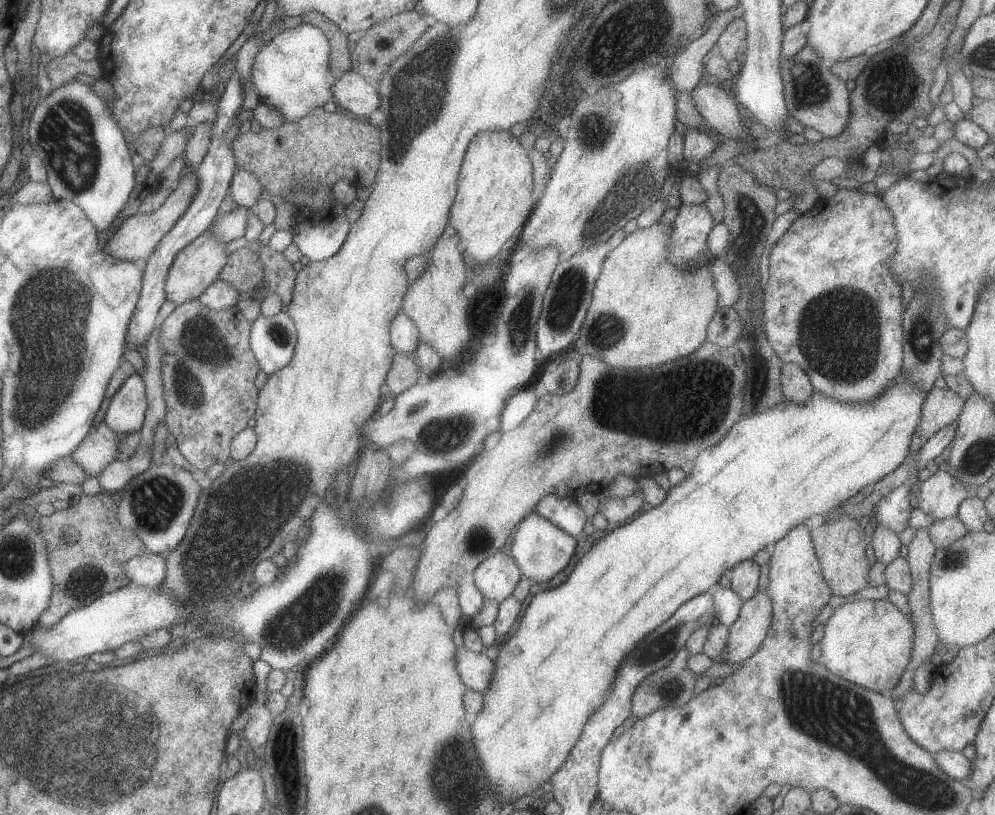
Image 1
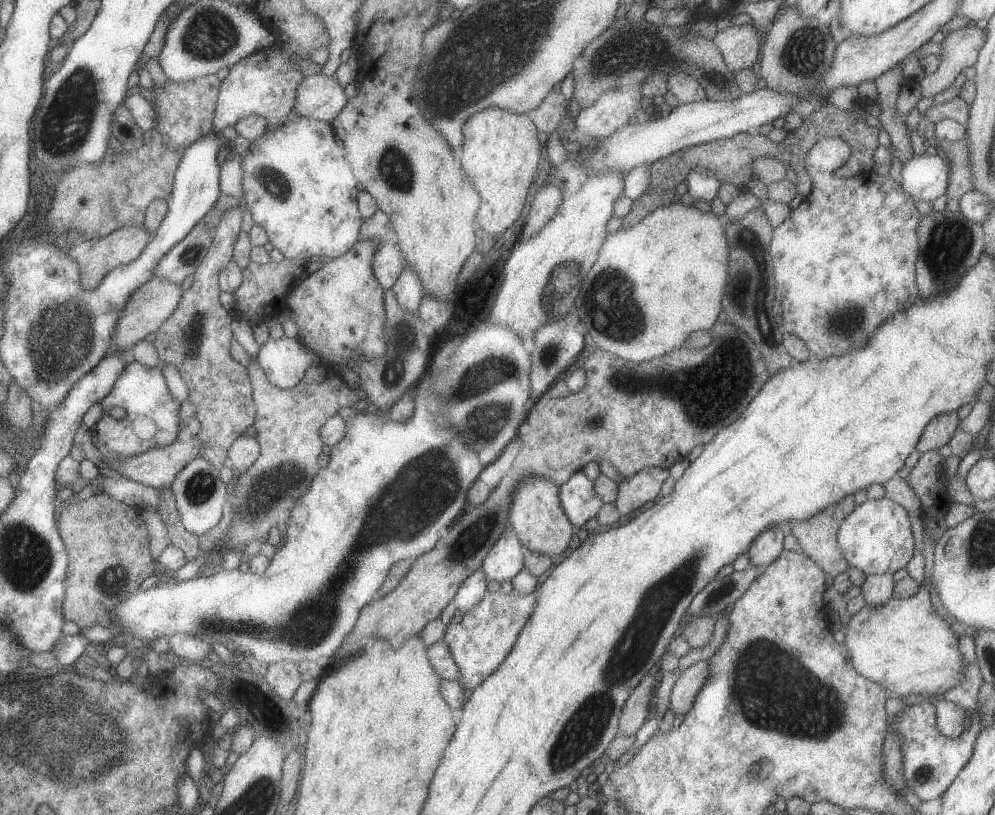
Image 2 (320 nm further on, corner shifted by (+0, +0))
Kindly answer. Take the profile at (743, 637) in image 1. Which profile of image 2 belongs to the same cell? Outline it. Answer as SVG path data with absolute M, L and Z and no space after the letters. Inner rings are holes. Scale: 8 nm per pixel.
M702 660L692 664L680 674L670 694L670 710L674 715L685 716L694 705L696 696L702 690L710 676L710 660Z

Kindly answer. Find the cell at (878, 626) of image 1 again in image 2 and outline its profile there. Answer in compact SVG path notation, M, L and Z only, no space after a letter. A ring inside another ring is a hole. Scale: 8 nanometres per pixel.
M921 584L921 590L911 598L890 598L880 606L864 606L850 619L844 631L844 645L852 658L854 670L880 684L890 696L908 697L911 695L930 696L932 699L944 697L950 688L956 688L964 680L964 660L960 654L959 639L956 638L948 622L936 613L931 603L930 585Z

